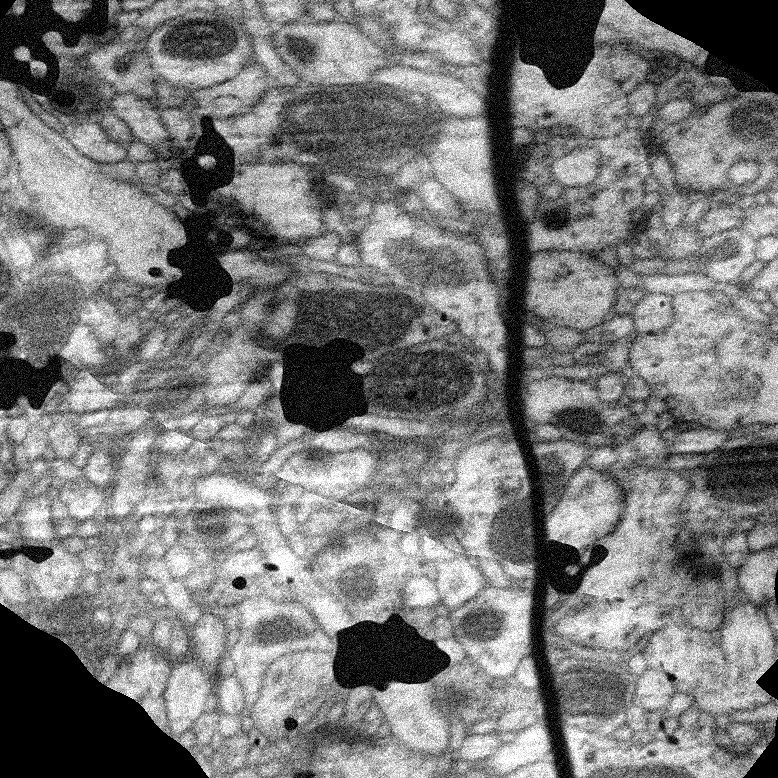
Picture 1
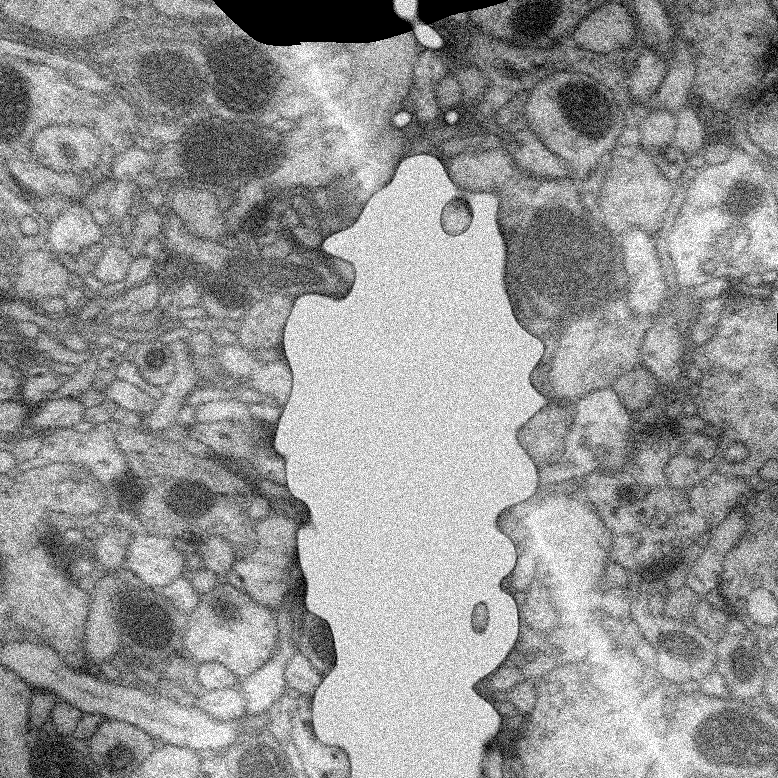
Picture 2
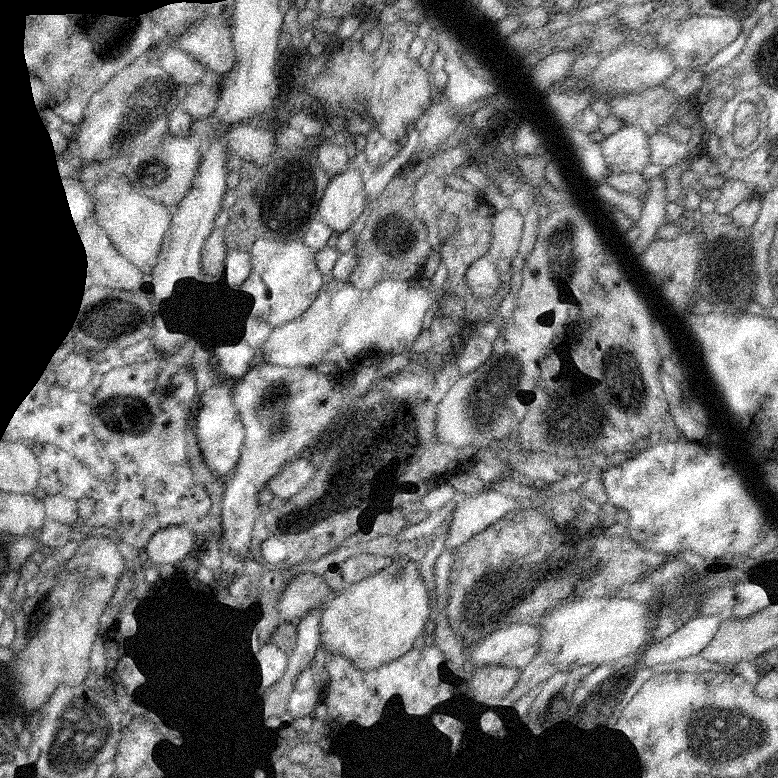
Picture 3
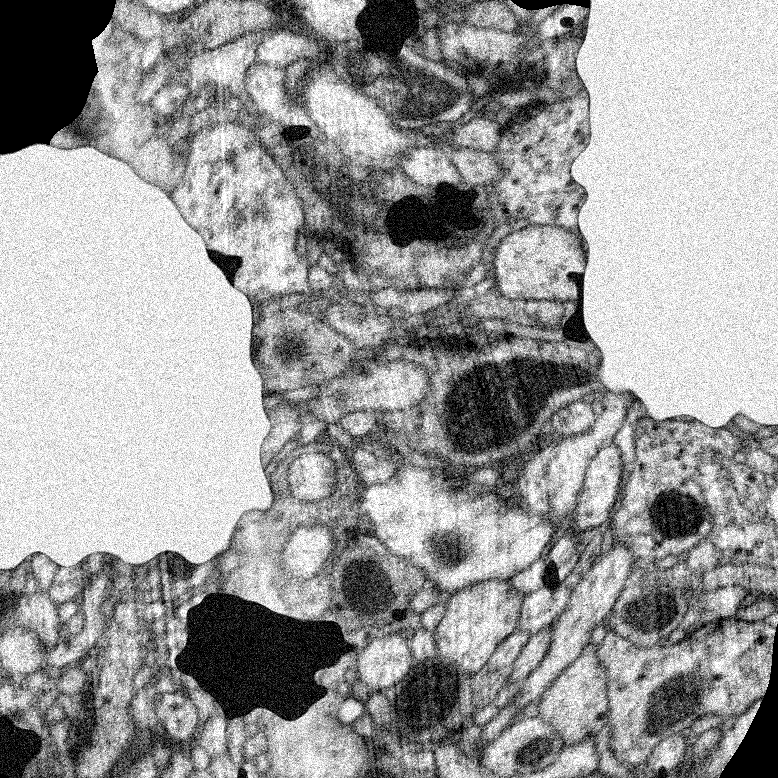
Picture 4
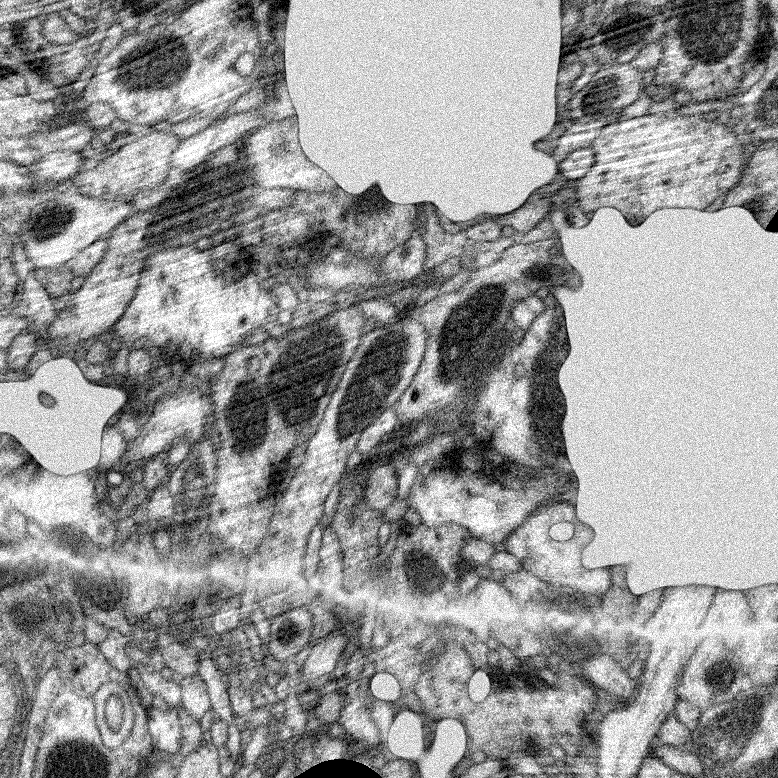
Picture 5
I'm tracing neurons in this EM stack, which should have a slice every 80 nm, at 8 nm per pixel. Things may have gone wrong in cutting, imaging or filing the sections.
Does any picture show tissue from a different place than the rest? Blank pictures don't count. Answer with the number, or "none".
none

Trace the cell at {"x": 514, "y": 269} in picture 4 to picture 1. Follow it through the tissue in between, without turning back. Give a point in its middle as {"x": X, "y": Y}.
{"x": 574, "y": 290}

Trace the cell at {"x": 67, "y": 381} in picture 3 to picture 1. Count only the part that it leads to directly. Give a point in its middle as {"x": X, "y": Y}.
{"x": 652, "y": 690}

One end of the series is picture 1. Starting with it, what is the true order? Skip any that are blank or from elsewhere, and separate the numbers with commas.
1, 2, 5, 3, 4

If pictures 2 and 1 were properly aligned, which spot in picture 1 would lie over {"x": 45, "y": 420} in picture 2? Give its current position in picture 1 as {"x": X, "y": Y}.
{"x": 210, "y": 660}

